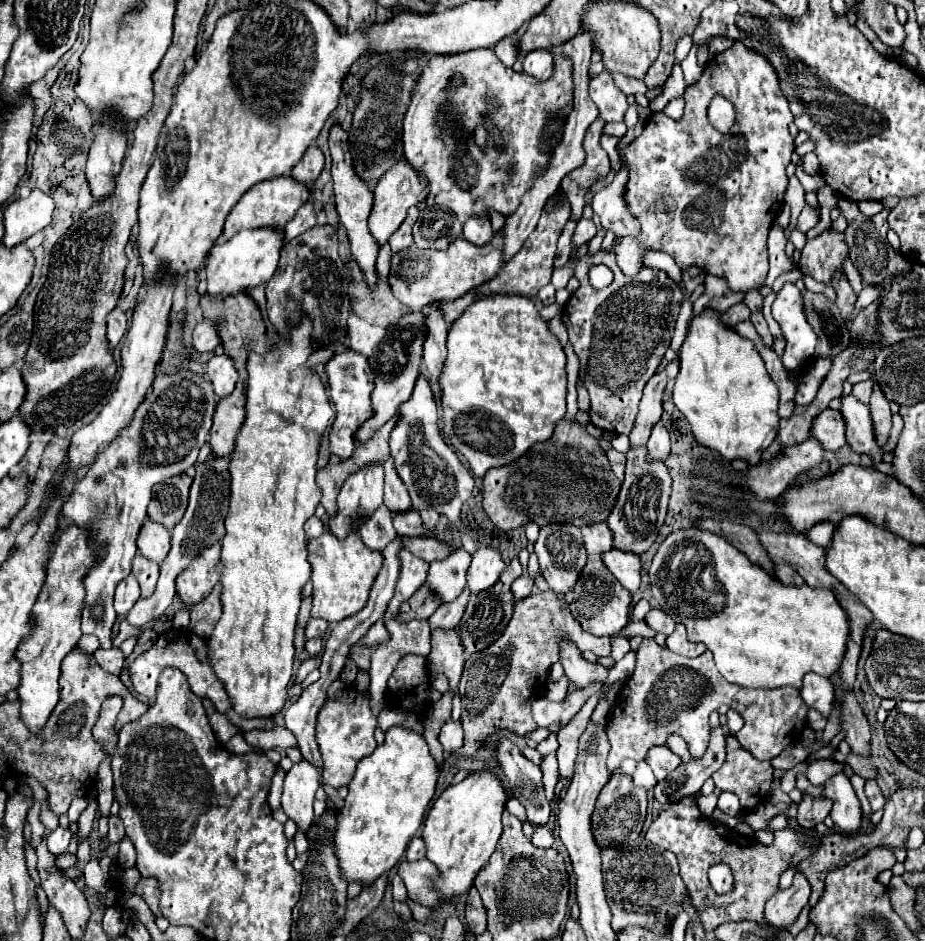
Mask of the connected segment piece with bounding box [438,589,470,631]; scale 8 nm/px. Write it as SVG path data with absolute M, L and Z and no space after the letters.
M464 589L464 597L460 597L460 601L452 603L452 605L440 605L438 609L444 609L444 631L454 629L460 623L460 617L464 613L464 603L468 603L468 589Z

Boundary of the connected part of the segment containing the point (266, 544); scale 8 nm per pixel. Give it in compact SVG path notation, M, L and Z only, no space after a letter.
M304 315L300 319L300 325L294 325L290 329L290 339L288 341L276 341L268 353L258 355L248 351L248 361L246 361L246 369L248 369L248 385L246 385L246 419L236 435L236 447L232 451L232 461L228 465L230 471L230 503L228 503L228 515L224 519L224 527L226 527L226 535L222 537L222 555L220 555L220 563L216 567L216 571L220 573L220 585L222 585L222 617L214 627L212 637L206 641L208 643L208 661L218 677L218 681L224 685L226 693L228 693L228 701L232 703L232 709L244 717L244 719L254 719L254 717L266 717L266 719L274 719L286 705L288 699L288 683L292 681L292 669L294 669L294 625L296 625L296 615L300 609L300 599L302 599L302 587L306 585L306 581L312 575L312 569L308 567L308 559L306 559L306 533L304 533L304 523L308 517L314 515L316 505L320 503L320 489L314 481L316 475L316 461L318 461L318 447L322 443L322 433L330 423L330 417L334 415L334 409L328 401L326 389L318 377L318 373L308 365L308 357L314 353L312 347L312 319L308 315Z

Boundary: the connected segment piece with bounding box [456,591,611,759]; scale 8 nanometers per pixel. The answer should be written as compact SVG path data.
M536 593L530 595L522 601L514 603L514 615L506 627L506 631L502 633L502 637L492 643L488 649L474 653L470 657L466 657L464 663L464 673L460 677L460 697L462 697L462 725L464 725L464 747L458 749L456 753L464 759L472 757L480 747L482 741L486 739L486 735L492 735L496 731L502 729L510 729L518 735L526 735L530 731L534 731L538 725L532 719L530 713L530 703L534 699L544 697L544 685L546 685L546 677L548 677L548 667L552 667L558 661L558 649L556 649L556 633L568 633L568 637L572 637L572 641L582 649L590 649L598 658L610 655L611 644L609 637L596 637L590 633L586 633L580 623L572 617L572 613L568 609L560 609L564 597L556 597L556 593Z

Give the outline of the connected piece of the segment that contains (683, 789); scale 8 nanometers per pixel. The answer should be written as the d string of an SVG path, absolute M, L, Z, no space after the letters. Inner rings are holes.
M720 725L710 731L708 749L700 759L690 759L678 765L678 769L674 769L666 779L656 783L654 787L656 801L662 805L670 805L680 801L682 797L694 797L704 785L704 781L722 767L726 759L724 743L726 743L726 735L724 735L724 727Z

